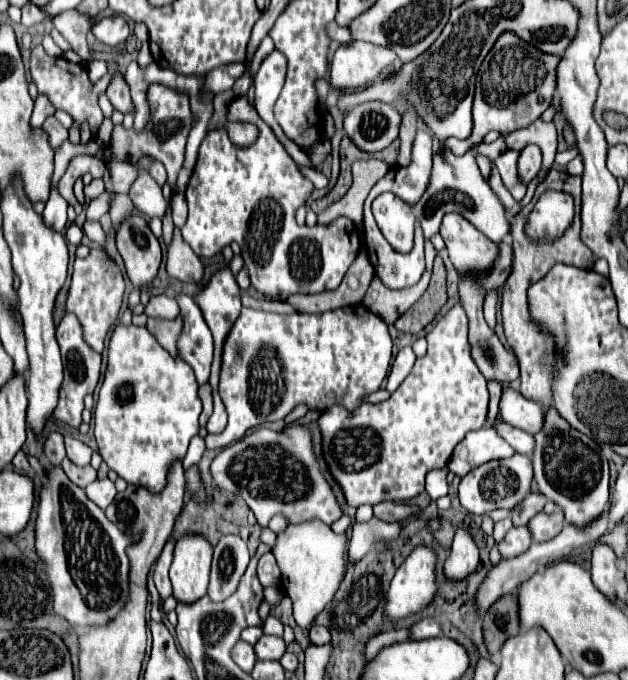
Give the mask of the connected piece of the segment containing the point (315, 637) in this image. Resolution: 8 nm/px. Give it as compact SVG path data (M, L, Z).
M313 625L309 629L309 641L315 643L315 645L325 645L331 641L331 631L327 627L321 627L321 625Z

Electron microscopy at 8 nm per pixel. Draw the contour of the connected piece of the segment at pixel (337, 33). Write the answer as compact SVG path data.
M331 23L329 31L331 31L331 41L333 41L335 45L341 45L341 43L351 43L351 41L353 41L351 31L349 31L349 29L341 29L337 23Z

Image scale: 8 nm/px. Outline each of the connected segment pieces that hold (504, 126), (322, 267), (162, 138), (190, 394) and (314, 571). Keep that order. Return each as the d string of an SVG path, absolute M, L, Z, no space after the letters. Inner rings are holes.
M513 31L501 33L477 73L477 89L473 101L473 137L465 140L449 138L442 142L441 151L450 150L461 156L472 146L482 143L483 137L490 131L506 135L531 125L551 105L557 87L559 61L559 55L545 55L531 43L525 43Z
M235 97L229 103L227 121L257 125L259 139L255 145L239 149L229 141L225 127L207 133L185 189L189 219L185 229L181 229L183 239L199 257L213 257L231 241L239 243L251 285L265 295L287 297L293 293L336 289L361 247L357 229L349 219L339 219L339 225L333 223L327 227L299 227L295 223L295 211L305 205L307 183L301 169L247 97Z
M151 83L149 89L147 89L147 103L149 103L149 109L151 109L151 119L149 119L149 125L145 125L141 131L135 131L135 129L129 129L125 131L123 125L115 125L113 127L113 133L111 133L111 141L109 141L109 153L111 153L111 161L125 161L125 155L131 157L131 159L141 159L145 155L153 155L157 161L161 161L167 169L167 181L173 189L173 195L177 193L175 191L175 185L177 185L177 175L181 171L181 165L183 165L183 155L185 155L185 139L187 139L187 133L191 129L191 111L189 111L189 103L187 103L187 97L185 95L179 95L177 91L171 91L169 87L163 87L159 83Z
M119 323L109 339L107 371L99 389L99 401L93 413L95 439L99 453L109 469L117 471L127 483L145 485L149 491L161 491L165 487L167 469L173 459L183 459L193 435L199 433L201 399L197 395L197 381L191 367L183 359L171 359L171 355L157 343L157 339L145 329Z
M299 523L289 525L283 533L277 535L277 545L273 547L273 555L283 573L283 589L293 601L293 617L299 627L309 629L315 617L323 611L323 607L335 597L343 573L347 569L347 549L345 535L335 535L325 523Z

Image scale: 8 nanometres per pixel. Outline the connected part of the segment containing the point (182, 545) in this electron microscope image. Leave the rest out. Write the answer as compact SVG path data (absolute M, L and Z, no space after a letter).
M201 533L181 535L169 571L177 601L193 603L207 593L211 557L213 545Z

